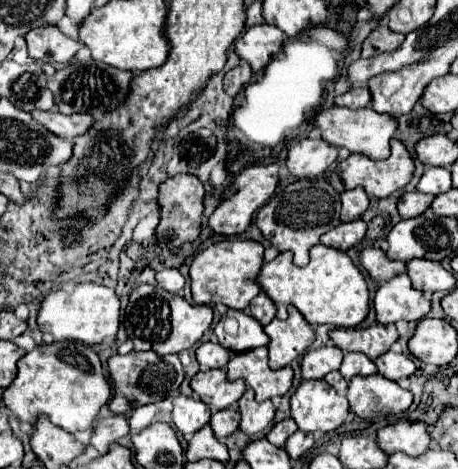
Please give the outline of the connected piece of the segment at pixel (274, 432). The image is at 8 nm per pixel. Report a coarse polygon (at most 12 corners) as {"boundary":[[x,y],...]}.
{"boundary":[[292,418],[274,424],[266,438],[274,446],[284,448],[288,436],[298,426]]}

